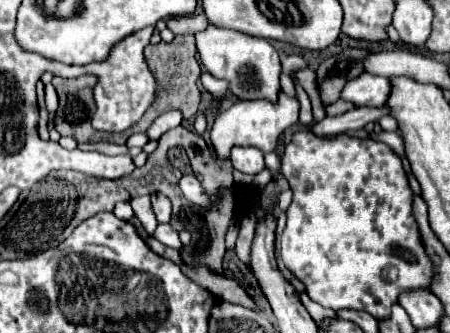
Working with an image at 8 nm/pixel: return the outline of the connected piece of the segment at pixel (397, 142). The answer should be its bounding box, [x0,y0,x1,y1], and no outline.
[369,131,406,157]

